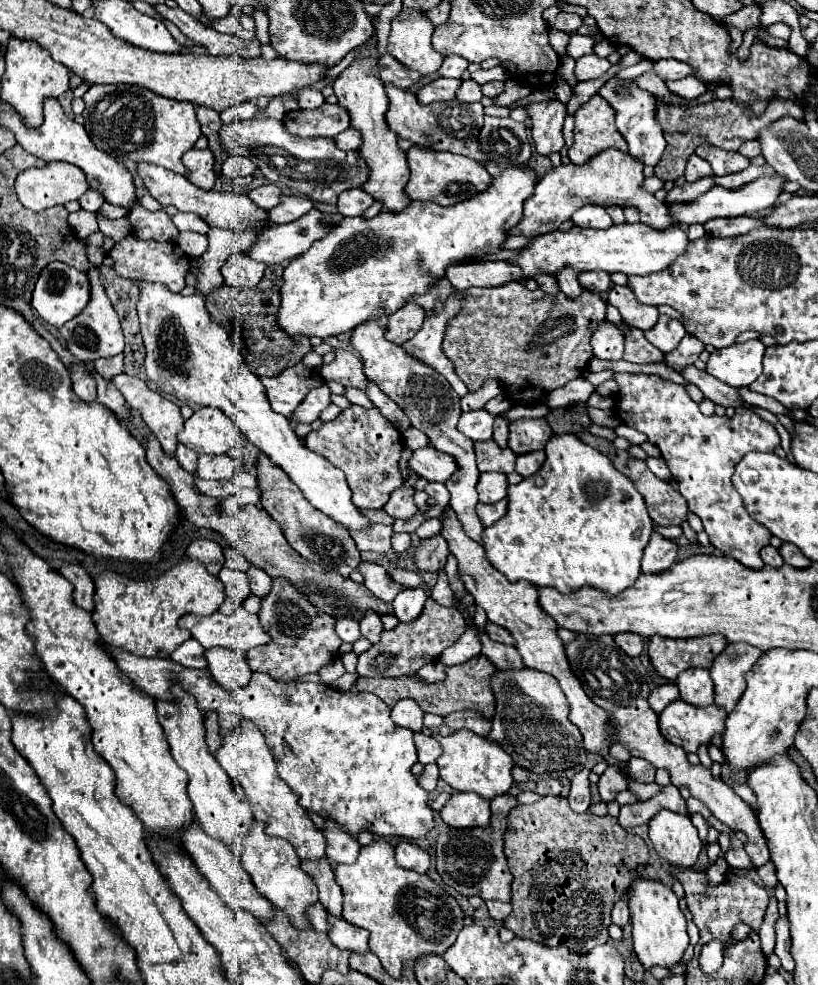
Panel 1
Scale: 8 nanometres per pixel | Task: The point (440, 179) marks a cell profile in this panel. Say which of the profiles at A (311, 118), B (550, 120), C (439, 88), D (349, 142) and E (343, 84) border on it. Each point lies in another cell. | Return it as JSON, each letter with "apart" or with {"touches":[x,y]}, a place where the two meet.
{"A":"apart","B":"apart","C":"apart","D":"apart","E":{"touches":[408,179]}}

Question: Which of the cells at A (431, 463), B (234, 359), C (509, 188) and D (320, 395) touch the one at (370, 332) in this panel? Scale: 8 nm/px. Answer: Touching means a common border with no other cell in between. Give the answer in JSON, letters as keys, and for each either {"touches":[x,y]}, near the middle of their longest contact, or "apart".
{"A":{"touches":[450,456]},"B":"apart","C":{"touches":[368,319]},"D":"apart"}

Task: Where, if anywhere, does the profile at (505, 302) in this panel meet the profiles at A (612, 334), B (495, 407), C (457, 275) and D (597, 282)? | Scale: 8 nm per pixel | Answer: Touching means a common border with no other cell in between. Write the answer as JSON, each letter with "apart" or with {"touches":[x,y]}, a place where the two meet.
{"A":{"touches":[592,335]},"B":{"touches":[508,400]},"C":{"touches":[487,286]},"D":{"touches":[590,290]}}

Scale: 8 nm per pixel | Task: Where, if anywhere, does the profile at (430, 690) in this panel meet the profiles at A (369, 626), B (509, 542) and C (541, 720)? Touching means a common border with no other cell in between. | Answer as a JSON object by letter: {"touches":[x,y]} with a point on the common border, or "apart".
{"A":"apart","B":"apart","C":{"touches":[493,693]}}

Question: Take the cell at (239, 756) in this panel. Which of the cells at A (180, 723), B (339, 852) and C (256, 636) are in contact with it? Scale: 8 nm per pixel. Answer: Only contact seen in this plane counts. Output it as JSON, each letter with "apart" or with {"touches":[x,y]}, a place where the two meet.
{"A":{"touches":[223,770]},"B":{"touches":[325,842]},"C":"apart"}

